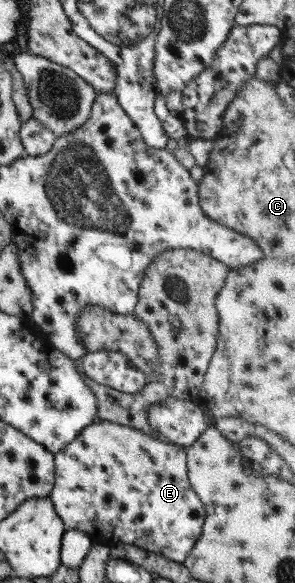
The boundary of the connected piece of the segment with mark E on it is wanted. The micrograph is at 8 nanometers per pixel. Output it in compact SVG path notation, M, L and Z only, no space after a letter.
M95 420L52 456L54 484L48 496L65 528L85 533L92 544L110 548L128 543L174 562L185 559L201 533L205 512L188 482L184 448L138 429Z

